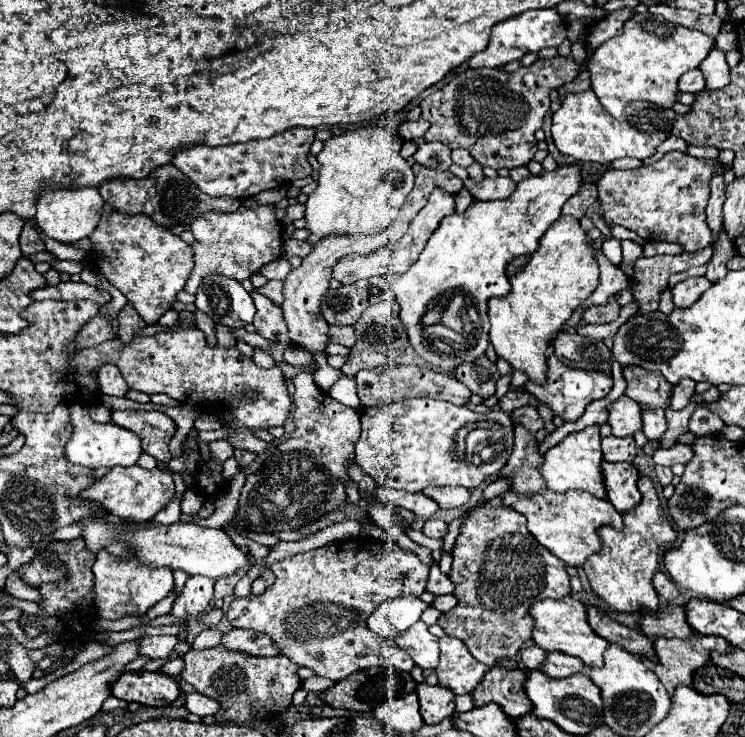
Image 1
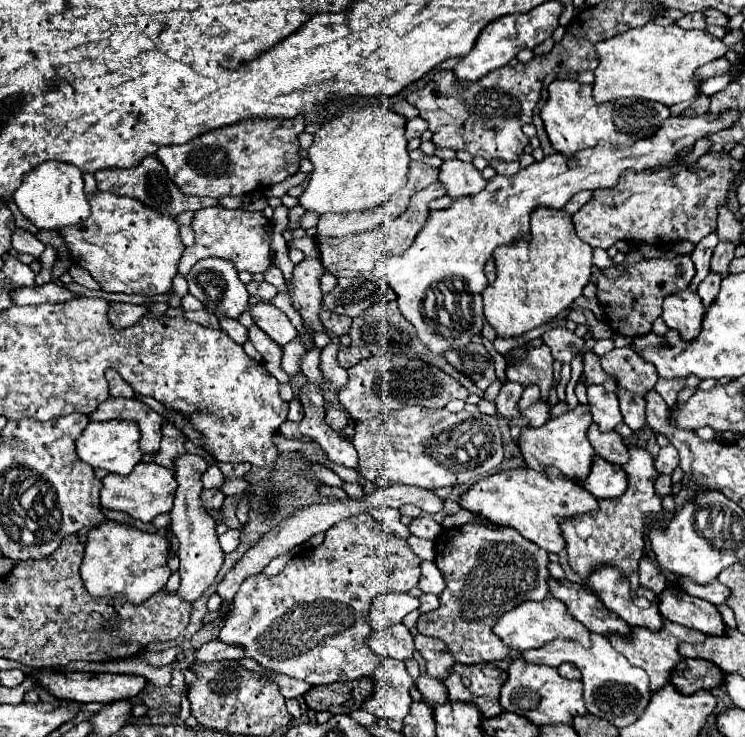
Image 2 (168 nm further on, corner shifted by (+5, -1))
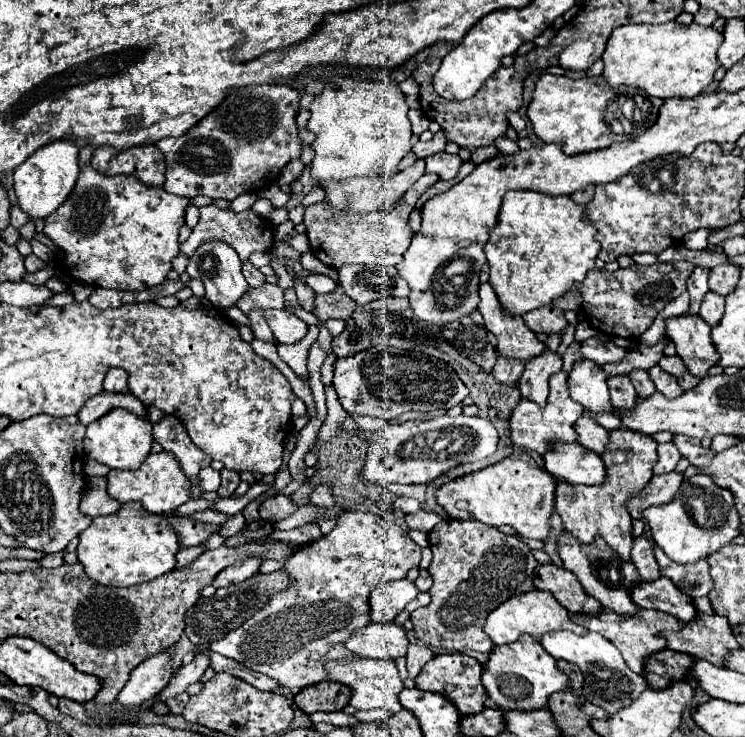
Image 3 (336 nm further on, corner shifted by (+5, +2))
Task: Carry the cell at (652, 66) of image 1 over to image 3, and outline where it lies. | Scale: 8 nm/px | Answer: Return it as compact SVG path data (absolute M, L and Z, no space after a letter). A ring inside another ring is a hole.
M628 24L612 32L604 60L604 76L610 86L634 86L648 96L694 98L706 90L714 72L720 68L716 58L718 46L724 42L722 32L698 24Z

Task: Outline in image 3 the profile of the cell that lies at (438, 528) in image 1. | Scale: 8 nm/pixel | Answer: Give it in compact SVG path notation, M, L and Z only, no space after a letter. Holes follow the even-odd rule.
M418 510L414 514L406 514L406 524L408 528L412 530L420 530L420 532L430 532L438 522L440 522L440 516L434 514L434 512L424 512L424 510Z

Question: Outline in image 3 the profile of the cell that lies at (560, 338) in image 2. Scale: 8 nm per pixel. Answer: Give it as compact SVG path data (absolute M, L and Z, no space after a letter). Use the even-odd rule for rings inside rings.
M546 304L536 312L526 312L522 318L532 332L546 332L546 334L554 334L554 332L562 334L562 330L568 324L564 318L564 312L554 304Z

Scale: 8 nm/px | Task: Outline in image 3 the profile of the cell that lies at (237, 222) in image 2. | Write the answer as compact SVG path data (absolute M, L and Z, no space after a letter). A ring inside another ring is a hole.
M204 206L200 208L200 222L192 228L192 234L190 238L180 246L180 252L186 254L186 256L192 256L196 252L196 248L202 244L202 242L208 242L208 240L222 240L222 242L228 242L240 256L240 260L248 260L248 256L252 252L266 252L272 242L274 242L274 234L272 234L272 228L268 226L266 220L262 220L260 216L256 216L252 210L248 212L240 212L240 214L234 214L232 210L220 210L216 206Z

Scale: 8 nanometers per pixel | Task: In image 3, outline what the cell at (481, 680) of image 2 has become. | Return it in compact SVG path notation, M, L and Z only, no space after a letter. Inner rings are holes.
M456 652L454 654L438 654L416 676L416 688L444 694L444 686L454 684L454 690L446 696L450 696L452 704L456 704L456 710L462 714L476 714L484 708L484 700L486 700L486 690L480 682L480 676L482 676L482 664L478 660L474 660L466 654L456 654Z

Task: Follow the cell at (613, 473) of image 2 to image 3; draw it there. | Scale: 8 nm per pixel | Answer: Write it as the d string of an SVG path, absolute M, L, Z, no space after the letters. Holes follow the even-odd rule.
M556 444L544 458L544 468L570 484L600 484L604 482L604 464L596 452L576 444Z

